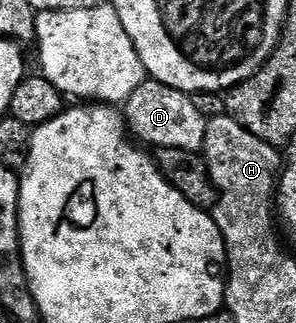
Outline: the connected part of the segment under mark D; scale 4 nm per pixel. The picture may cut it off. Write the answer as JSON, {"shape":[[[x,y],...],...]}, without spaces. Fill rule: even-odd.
{"shape":[[[146,80],[128,97],[128,101],[123,103],[122,114],[126,119],[127,129],[141,143],[149,142],[152,148],[203,151],[207,121],[202,116],[202,112],[194,108],[192,95],[184,94],[178,88],[170,88],[161,82]]]}

